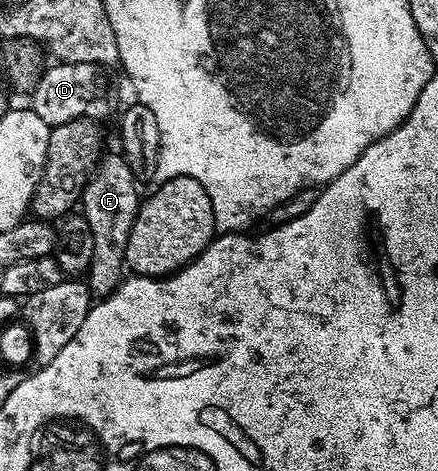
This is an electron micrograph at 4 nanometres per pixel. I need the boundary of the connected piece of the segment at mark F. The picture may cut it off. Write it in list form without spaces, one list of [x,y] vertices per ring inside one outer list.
[[[104,153],[97,165],[90,171],[87,186],[83,189],[81,214],[87,218],[93,232],[93,256],[91,266],[85,273],[85,279],[95,296],[112,294],[125,277],[126,242],[130,229],[138,214],[141,195],[137,187],[135,173],[123,159],[122,153]]]

